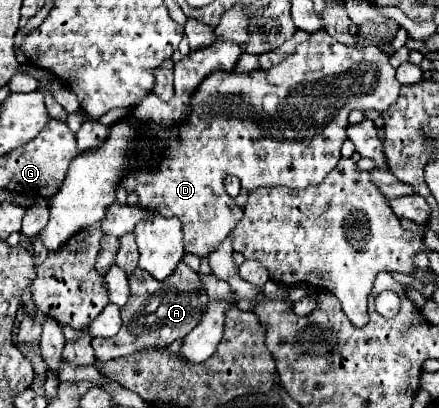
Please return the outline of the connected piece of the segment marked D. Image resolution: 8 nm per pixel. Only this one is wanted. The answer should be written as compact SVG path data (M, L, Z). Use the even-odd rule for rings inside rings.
M318 30L316 34L310 34L310 38L302 44L298 44L296 52L290 54L284 62L276 64L274 68L266 70L266 78L268 82L262 82L262 70L252 70L252 72L246 72L246 74L236 74L236 72L212 72L208 74L200 86L196 88L196 92L190 96L190 104L188 104L188 110L186 110L186 118L178 124L178 140L170 146L166 146L162 152L160 152L160 158L154 158L152 162L154 164L148 164L144 168L130 168L126 170L124 178L120 180L120 186L130 194L132 190L136 192L138 196L138 202L142 208L148 208L148 210L156 210L160 212L162 216L178 216L178 220L182 222L182 234L184 234L184 250L186 252L192 252L194 256L202 258L202 256L208 256L212 250L216 250L216 246L230 236L232 228L238 224L243 217L243 210L235 204L235 199L230 197L224 192L224 176L226 174L234 174L240 178L242 182L242 188L246 190L256 190L256 188L274 188L274 186L288 186L288 188L308 188L308 186L316 186L324 180L324 176L338 164L340 160L340 148L346 140L346 128L348 128L348 114L352 110L380 110L384 112L390 104L396 102L398 94L400 94L400 82L396 80L396 68L390 66L388 62L388 56L384 52L380 52L376 46L344 46L340 42L336 42L332 36L328 36L328 32L322 32Z

